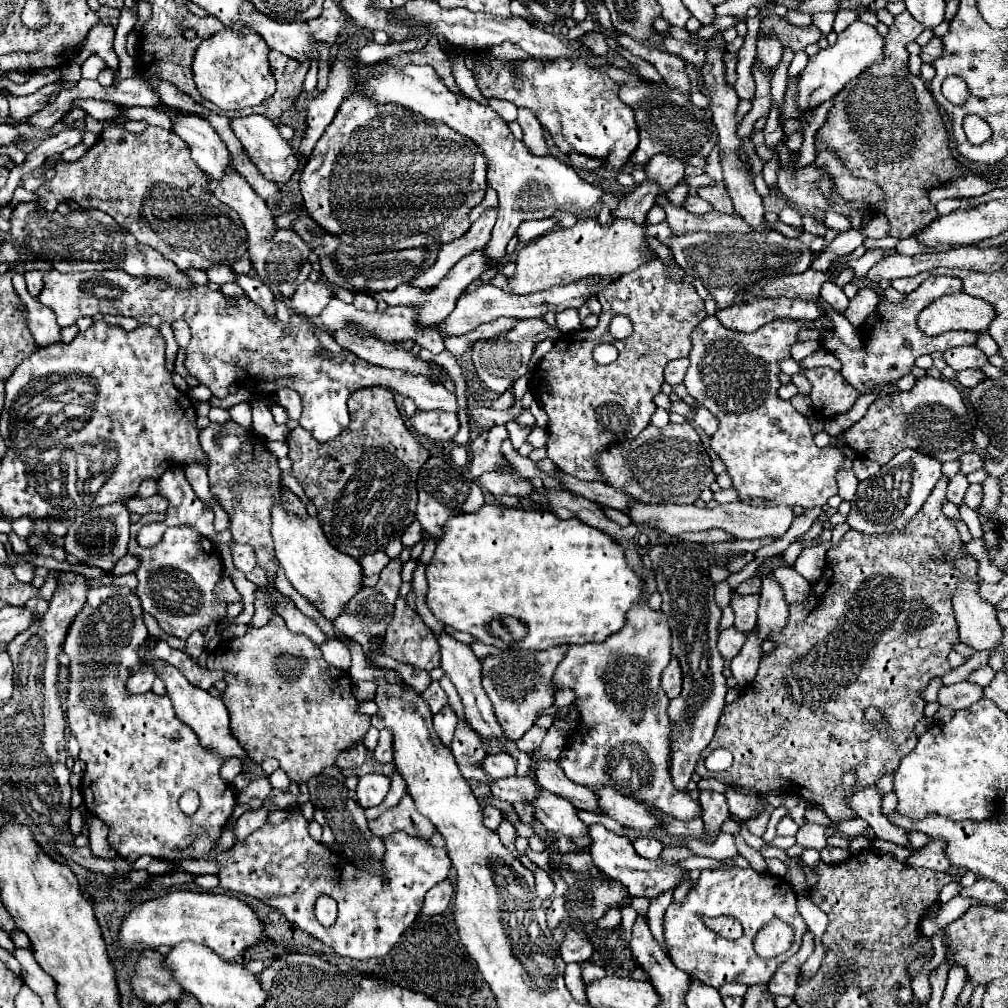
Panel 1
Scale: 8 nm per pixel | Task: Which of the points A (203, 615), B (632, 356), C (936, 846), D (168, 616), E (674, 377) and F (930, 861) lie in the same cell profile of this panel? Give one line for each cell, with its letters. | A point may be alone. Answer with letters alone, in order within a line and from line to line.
A D
B
C F
E

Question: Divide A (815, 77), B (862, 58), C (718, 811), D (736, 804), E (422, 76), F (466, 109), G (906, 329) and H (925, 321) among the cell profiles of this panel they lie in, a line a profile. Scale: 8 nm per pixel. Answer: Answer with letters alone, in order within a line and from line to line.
A B
C
D
E F
G
H

